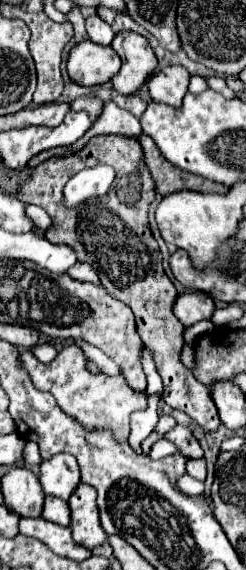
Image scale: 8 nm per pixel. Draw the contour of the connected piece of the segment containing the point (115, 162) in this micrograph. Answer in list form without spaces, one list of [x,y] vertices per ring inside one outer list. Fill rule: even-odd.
[[[95,136],[75,154],[53,156],[41,162],[33,170],[31,178],[19,186],[17,198],[21,202],[41,206],[51,216],[51,228],[45,232],[45,238],[53,244],[69,244],[81,262],[95,266],[101,286],[105,286],[113,298],[125,302],[133,310],[137,332],[143,344],[153,352],[157,372],[163,378],[161,398],[171,408],[189,414],[201,428],[217,430],[221,422],[209,390],[179,362],[185,342],[181,322],[173,314],[177,290],[161,266],[161,252],[149,230],[147,210],[155,200],[155,184],[143,162],[143,148],[139,140],[127,136]],[[97,164],[109,164],[115,168],[115,182],[111,192],[105,194],[105,206],[99,206],[99,210],[91,210],[85,204],[65,208],[63,188],[67,180],[79,170]]]

